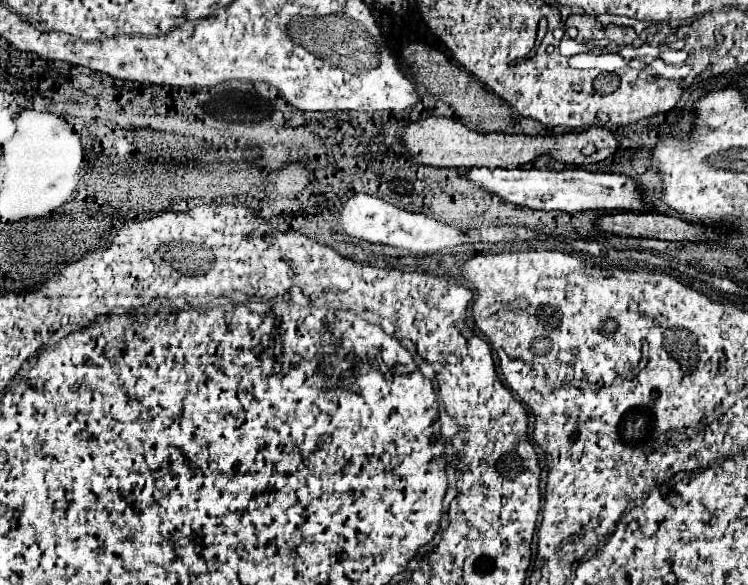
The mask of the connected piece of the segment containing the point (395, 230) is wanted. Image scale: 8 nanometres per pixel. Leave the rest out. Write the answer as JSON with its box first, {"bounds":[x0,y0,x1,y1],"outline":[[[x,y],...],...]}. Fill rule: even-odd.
{"bounds":[337,193,503,253],"outline":[[[365,193],[356,194],[349,201],[345,201],[337,219],[339,219],[343,231],[357,239],[391,245],[391,247],[401,247],[401,249],[409,249],[415,253],[433,253],[433,251],[439,251],[445,247],[455,247],[461,243],[475,243],[475,241],[497,243],[503,239],[503,235],[499,233],[499,227],[485,227],[485,229],[473,231],[469,237],[467,233],[463,233],[457,227],[445,225],[445,223],[441,223],[433,217],[427,217],[423,213],[409,213],[405,209],[399,209],[391,203],[385,203],[385,201]]]}

